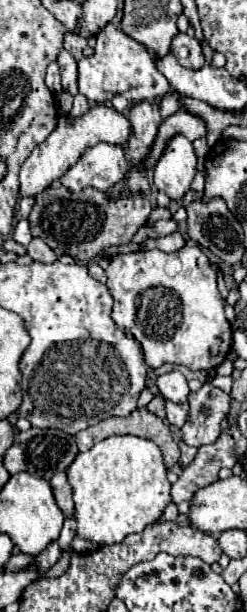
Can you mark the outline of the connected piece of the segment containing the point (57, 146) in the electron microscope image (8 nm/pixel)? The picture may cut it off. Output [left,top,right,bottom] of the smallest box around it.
[19,103,131,197]

